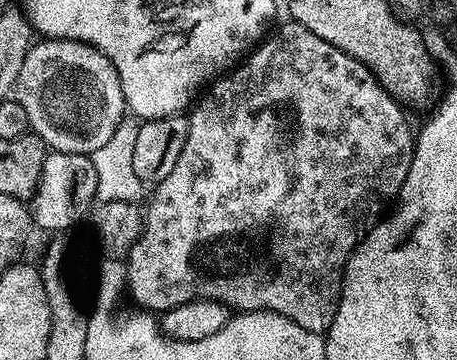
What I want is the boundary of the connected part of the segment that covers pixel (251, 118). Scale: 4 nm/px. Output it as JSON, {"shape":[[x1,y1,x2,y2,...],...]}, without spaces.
{"shape":[[286,24,275,34,272,32,246,60,236,64,226,75,220,76,194,102,187,117,185,147,181,147,181,156,173,166,173,171,169,171,169,175,165,175,165,179,161,179,150,190,151,202,145,205,143,232,125,258,125,293,139,304,136,306,140,310,162,315,181,303,197,299,218,301,223,295,219,293,223,292,244,293,251,297,250,311,268,309,270,313,285,313,289,319,293,319,293,323,305,327,305,331,326,334,335,318,339,296,343,293,343,274,347,271,347,260,363,242,367,232,379,224,384,216,383,208,398,198,405,183,405,175,409,175,416,139,413,129,411,133,410,123,403,118,404,106,388,93,375,74,360,61,333,47,333,43,325,43,325,39,313,35,309,27]]}

